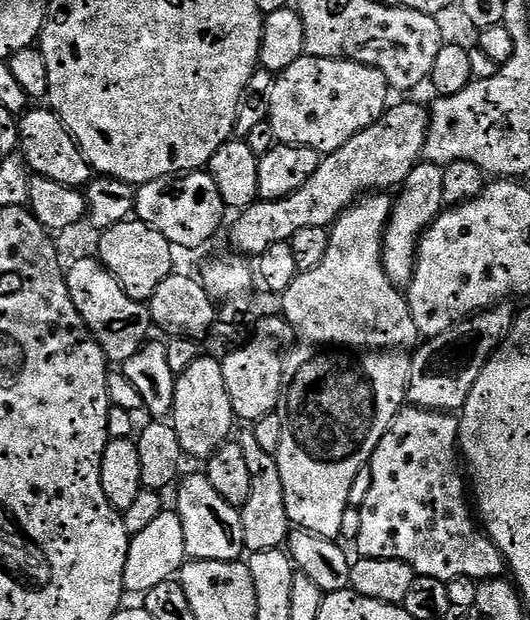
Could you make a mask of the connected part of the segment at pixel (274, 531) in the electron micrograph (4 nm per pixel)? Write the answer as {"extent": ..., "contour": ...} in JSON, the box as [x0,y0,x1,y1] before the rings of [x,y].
{"extent":[236,431,292,553],"contour":[[[246,431],[242,438],[237,438],[236,443],[244,451],[244,460],[248,463],[252,479],[252,487],[248,490],[248,503],[240,507],[246,553],[283,548],[289,542],[292,526],[288,519],[288,507],[284,507],[284,482],[280,479],[278,458],[275,454],[264,451],[260,443],[256,443],[256,435],[252,431]]]}

